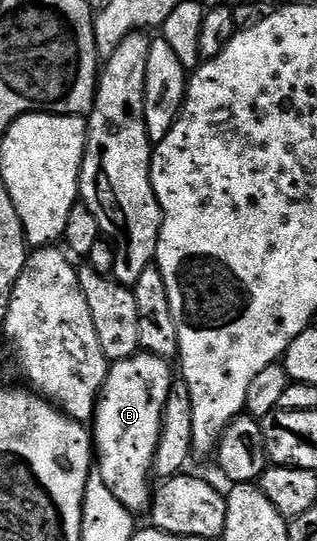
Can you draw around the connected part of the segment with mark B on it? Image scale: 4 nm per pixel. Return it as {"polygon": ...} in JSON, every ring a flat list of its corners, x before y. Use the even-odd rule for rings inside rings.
{"polygon":[[138,351,135,355,116,360,107,369,99,401,93,417,93,460,97,474,109,486,113,498,132,514,146,513,153,495,153,469,157,446,161,442,165,402,173,373,166,359,151,352]]}

